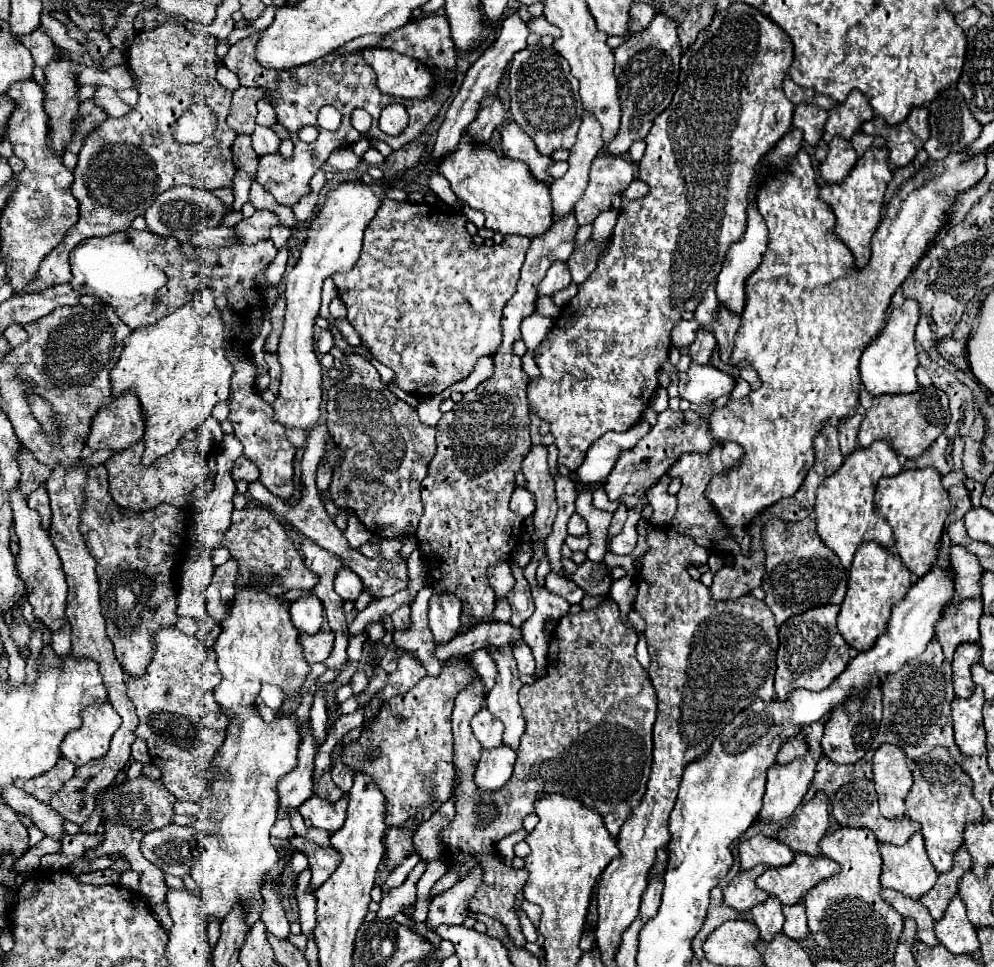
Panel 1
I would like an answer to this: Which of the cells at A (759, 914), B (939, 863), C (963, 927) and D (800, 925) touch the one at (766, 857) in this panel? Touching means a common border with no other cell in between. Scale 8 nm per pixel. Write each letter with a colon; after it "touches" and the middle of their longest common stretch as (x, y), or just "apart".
A: apart
B: apart
C: apart
D: apart

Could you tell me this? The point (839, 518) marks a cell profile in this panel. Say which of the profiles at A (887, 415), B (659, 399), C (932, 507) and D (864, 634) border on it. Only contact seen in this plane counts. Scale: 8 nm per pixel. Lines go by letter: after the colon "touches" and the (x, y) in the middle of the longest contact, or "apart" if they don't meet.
A: touches (881, 439)
B: apart
C: touches (876, 508)
D: touches (867, 541)

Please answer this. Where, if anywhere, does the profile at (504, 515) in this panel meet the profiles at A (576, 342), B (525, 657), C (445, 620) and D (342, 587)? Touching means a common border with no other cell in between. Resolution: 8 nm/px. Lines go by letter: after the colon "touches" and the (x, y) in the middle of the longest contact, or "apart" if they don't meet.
A: touches (526, 394)
B: apart
C: touches (456, 595)
D: apart

